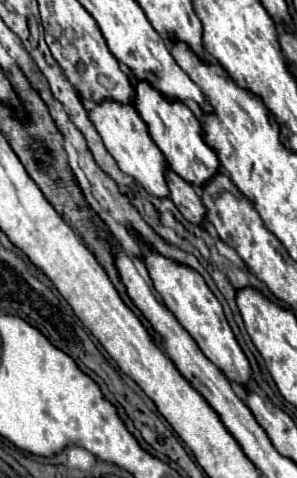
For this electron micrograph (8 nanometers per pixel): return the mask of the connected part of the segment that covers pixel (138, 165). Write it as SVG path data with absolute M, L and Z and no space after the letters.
M101 102L93 108L93 112L89 114L93 126L97 128L97 132L101 134L107 150L111 152L111 156L117 160L119 168L133 176L147 194L155 196L155 198L167 198L169 196L169 188L167 188L167 180L165 180L165 172L169 170L169 164L163 156L163 152L157 148L157 144L153 142L153 138L149 136L147 124L141 120L141 116L137 114L137 110L133 106L123 106L119 102Z

